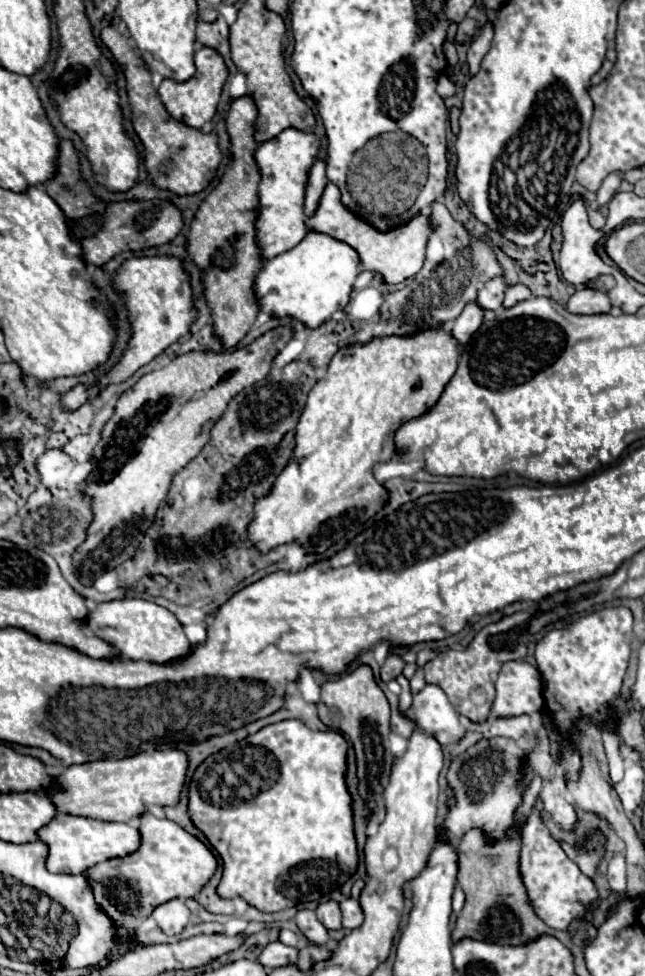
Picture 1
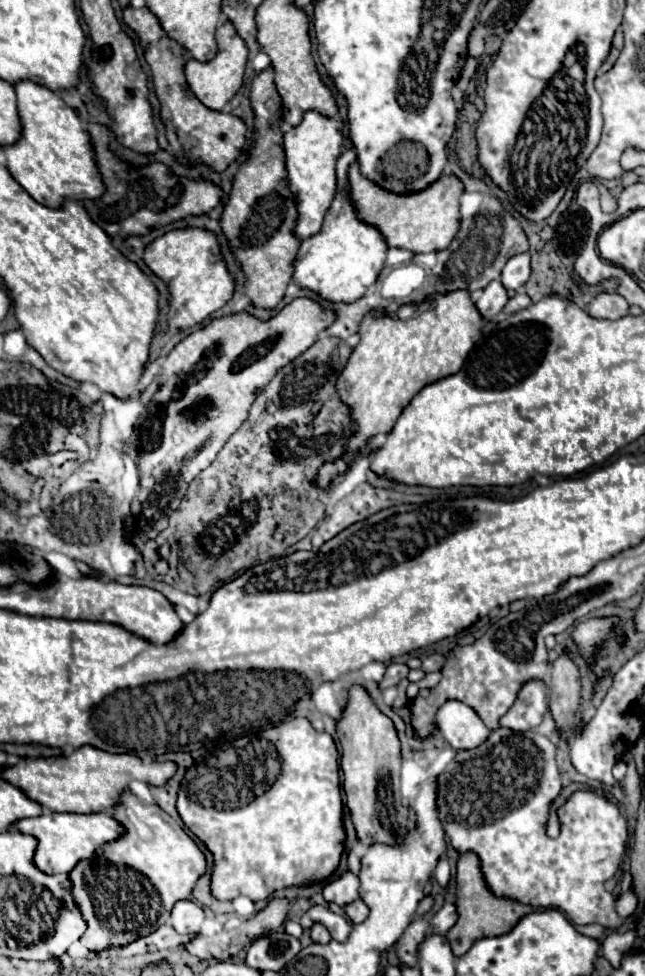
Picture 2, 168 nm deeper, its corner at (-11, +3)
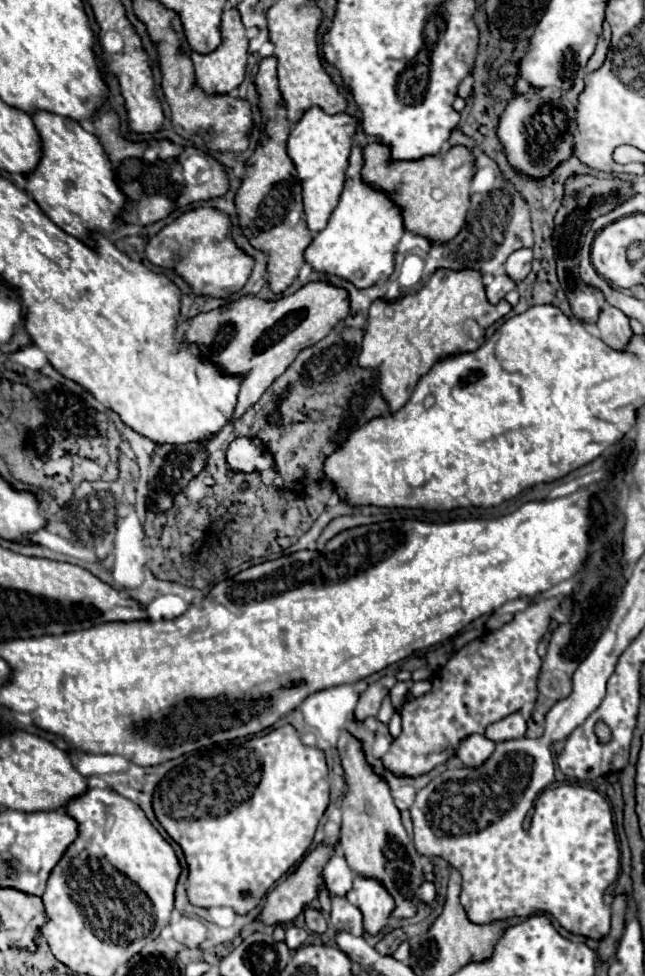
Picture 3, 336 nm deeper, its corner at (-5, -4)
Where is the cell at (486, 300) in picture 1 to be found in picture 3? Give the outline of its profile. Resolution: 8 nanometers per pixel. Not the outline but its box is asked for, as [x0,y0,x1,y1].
[505,249,533,283]

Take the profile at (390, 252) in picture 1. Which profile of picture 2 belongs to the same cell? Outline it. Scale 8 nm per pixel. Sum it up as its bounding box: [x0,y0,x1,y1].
[349,162,463,254]

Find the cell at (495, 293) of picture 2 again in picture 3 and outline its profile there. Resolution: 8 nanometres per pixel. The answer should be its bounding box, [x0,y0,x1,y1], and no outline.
[485,275,515,305]

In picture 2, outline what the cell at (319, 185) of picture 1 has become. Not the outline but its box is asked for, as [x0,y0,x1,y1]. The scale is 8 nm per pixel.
[293,150,387,302]

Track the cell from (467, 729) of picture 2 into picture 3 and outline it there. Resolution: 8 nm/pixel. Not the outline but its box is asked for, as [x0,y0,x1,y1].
[455,735,495,767]

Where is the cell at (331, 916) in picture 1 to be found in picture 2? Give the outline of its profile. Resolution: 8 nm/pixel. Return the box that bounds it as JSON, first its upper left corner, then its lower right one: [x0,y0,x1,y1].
[323,870,359,906]

